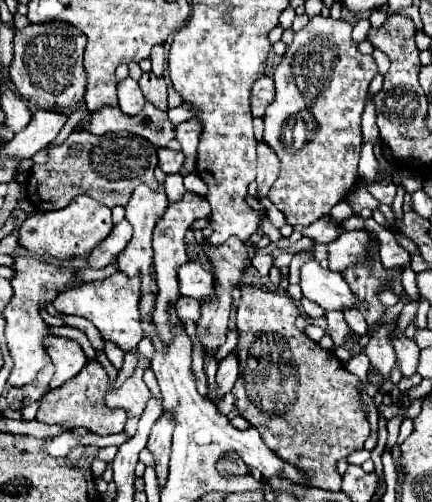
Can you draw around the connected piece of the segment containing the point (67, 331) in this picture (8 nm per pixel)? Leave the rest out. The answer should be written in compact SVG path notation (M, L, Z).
M62 326L62 327L51 327L50 331L53 335L58 335L61 337L67 337L73 340L78 341L78 343L83 348L84 353L86 354L89 360L96 359L96 352L92 347L89 339L86 335L77 328L70 326Z

